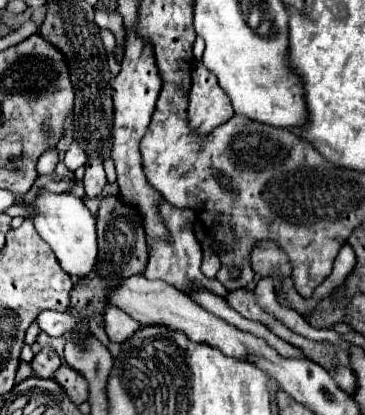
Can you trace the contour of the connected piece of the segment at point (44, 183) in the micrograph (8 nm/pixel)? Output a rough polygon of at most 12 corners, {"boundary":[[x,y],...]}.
{"boundary":[[57,175],[39,177],[23,195],[23,205],[29,205],[41,189],[53,193],[69,191],[75,181],[65,181]]}

